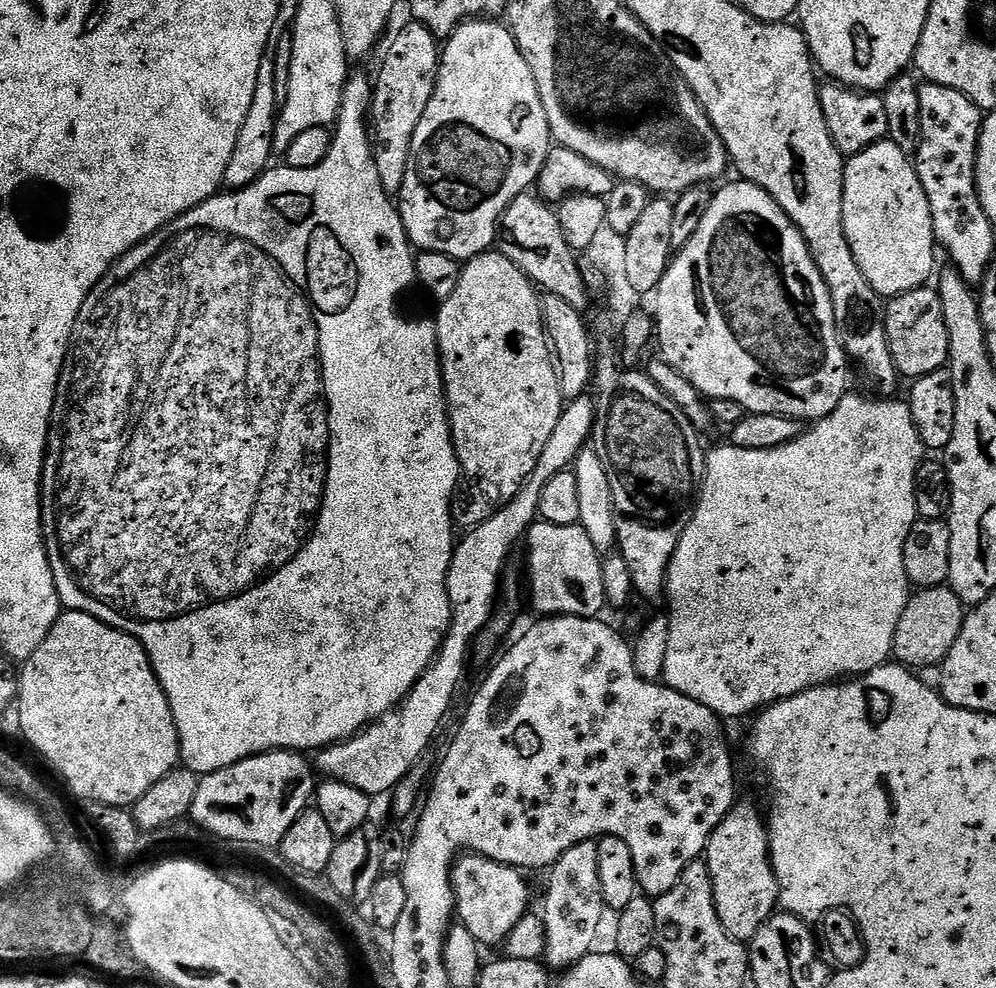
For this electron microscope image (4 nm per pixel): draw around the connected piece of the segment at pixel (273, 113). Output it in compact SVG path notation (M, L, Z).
M270 30L266 50L263 51L261 65L258 70L258 83L255 86L254 99L246 121L242 124L241 133L234 144L230 163L226 168L223 185L231 191L244 188L256 181L271 165L274 156L275 126L280 109L280 97L277 94L277 58L280 41L276 40L276 31Z

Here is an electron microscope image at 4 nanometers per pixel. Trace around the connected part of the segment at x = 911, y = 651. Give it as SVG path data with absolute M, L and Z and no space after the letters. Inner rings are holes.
M941 586L913 591L906 602L906 610L902 610L902 618L898 618L898 630L894 634L892 647L893 657L913 670L935 664L943 665L954 642L958 642L965 615L966 606L952 588Z

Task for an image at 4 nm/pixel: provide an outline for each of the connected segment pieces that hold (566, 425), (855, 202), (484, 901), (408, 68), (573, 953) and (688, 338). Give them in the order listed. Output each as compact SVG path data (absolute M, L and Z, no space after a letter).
M590 394L577 396L574 399L571 399L565 405L565 410L563 414L559 416L558 424L554 428L554 433L552 433L552 435L550 436L549 441L546 442L545 449L542 450L542 455L538 460L537 466L535 466L534 470L531 472L530 478L528 478L527 481L520 488L519 494L516 495L514 499L512 499L507 504L507 506L505 506L504 508L500 508L498 511L496 511L490 518L486 520L486 522L471 527L468 530L469 533L465 536L465 538L463 536L463 538L457 543L457 548L455 552L453 552L450 570L448 571L448 593L450 594L450 602L452 603L452 625L448 627L448 634L444 638L444 645L440 648L440 655L437 656L435 660L433 660L432 665L430 665L430 667L426 669L420 676L420 681L418 681L418 683L414 687L412 687L410 691L408 691L407 696L405 696L404 699L400 701L399 705L393 708L392 711L387 712L385 716L382 716L379 720L369 724L368 727L361 728L360 731L357 732L356 735L351 736L349 740L342 740L338 744L329 744L328 747L321 748L319 749L319 751L315 753L314 768L315 771L319 773L321 777L338 779L347 784L350 784L352 787L358 788L362 792L365 792L366 795L370 796L371 798L378 798L378 796L382 795L383 792L384 795L391 793L392 789L398 786L398 782L402 782L402 778L406 778L406 774L408 773L408 771L411 770L412 767L415 766L415 764L420 763L421 756L423 756L425 752L429 751L429 749L433 747L432 739L435 738L436 731L438 731L440 728L440 723L442 723L443 720L447 718L448 711L451 710L452 703L454 703L456 700L456 691L459 690L460 683L463 682L464 675L466 675L468 672L468 656L470 660L470 657L473 655L474 652L476 638L480 635L481 632L484 631L485 628L488 627L489 624L492 623L494 619L494 613L492 613L492 611L494 611L496 608L496 595L499 597L502 592L502 575L506 568L504 562L507 560L512 546L519 539L521 541L527 535L527 531L529 530L529 528L531 528L532 525L537 521L537 518L539 517L542 492L544 492L547 483L550 482L552 478L554 478L554 475L560 472L567 471L575 463L577 454L582 452L589 443L588 438L594 428L594 422L596 420L596 402L591 396L592 395Z
M885 138L862 150L857 156L847 157L844 166L844 197L842 198L842 218L848 245L856 255L860 268L866 274L870 286L882 298L895 298L903 292L925 287L937 271L936 252L938 241L930 202L926 190L916 173L915 163L903 152L901 145L891 138Z
M464 854L453 864L452 889L456 892L458 920L463 927L470 930L470 934L474 934L474 938L480 945L503 945L504 941L508 939L510 930L514 930L514 926L518 926L518 922L523 916L529 915L528 884L524 881L524 876L525 873L521 869L514 868L510 864L500 864L492 857L483 854Z
M411 23L389 42L372 89L370 128L374 133L376 165L382 186L390 194L399 193L402 182L406 182L414 130L418 130L418 122L422 122L430 98L434 98L434 86L440 73L441 41L427 25Z
M587 840L562 854L558 862L553 864L548 876L548 893L544 896L544 929L546 930L546 946L542 957L543 963L549 969L567 970L573 968L579 960L588 955L597 947L596 939L600 936L600 923L604 920L606 905L602 898L602 878L599 874L599 850L600 846L596 840Z
M743 178L737 179L737 181L737 184L728 184L721 192L719 189L713 195L710 210L706 210L698 230L694 230L688 245L673 255L672 263L668 265L662 282L656 287L654 324L658 329L658 344L660 340L660 348L664 351L663 359L676 368L705 397L711 398L713 401L733 399L735 402L742 402L742 406L752 414L791 416L793 420L801 422L821 420L835 410L838 402L842 402L844 396L849 395L848 383L852 380L852 372L848 369L850 357L840 338L840 329L836 326L836 311L832 305L832 295L828 289L828 283L818 270L816 257L813 256L812 249L804 241L800 229L778 206L776 199L757 184L749 184Z

